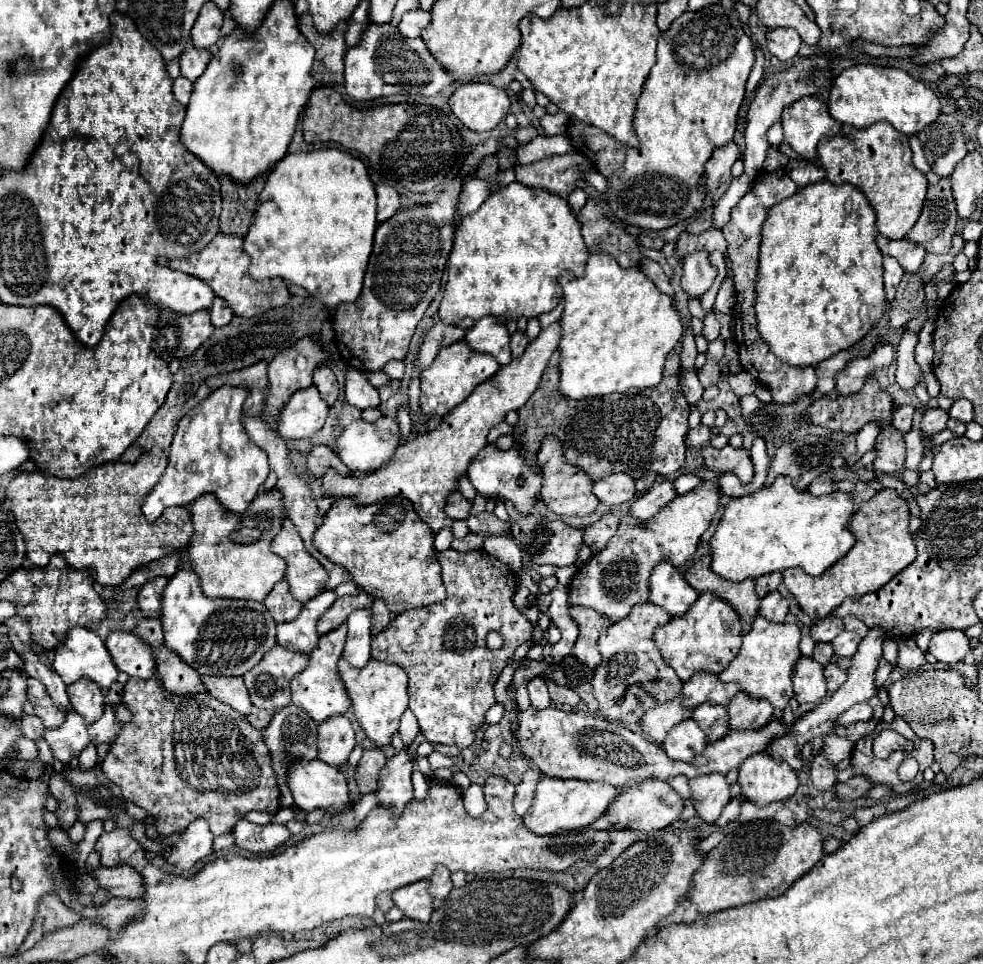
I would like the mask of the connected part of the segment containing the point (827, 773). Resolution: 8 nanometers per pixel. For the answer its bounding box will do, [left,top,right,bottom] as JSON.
[811,753,837,791]

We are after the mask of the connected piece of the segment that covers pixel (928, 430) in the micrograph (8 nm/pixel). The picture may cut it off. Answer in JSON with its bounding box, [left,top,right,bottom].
[921,409,949,445]

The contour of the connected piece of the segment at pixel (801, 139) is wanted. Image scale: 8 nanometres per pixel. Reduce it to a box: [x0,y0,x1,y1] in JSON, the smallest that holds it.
[783,97,841,159]

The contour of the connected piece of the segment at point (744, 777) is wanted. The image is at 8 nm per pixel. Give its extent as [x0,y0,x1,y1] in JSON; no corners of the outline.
[739,755,799,807]

